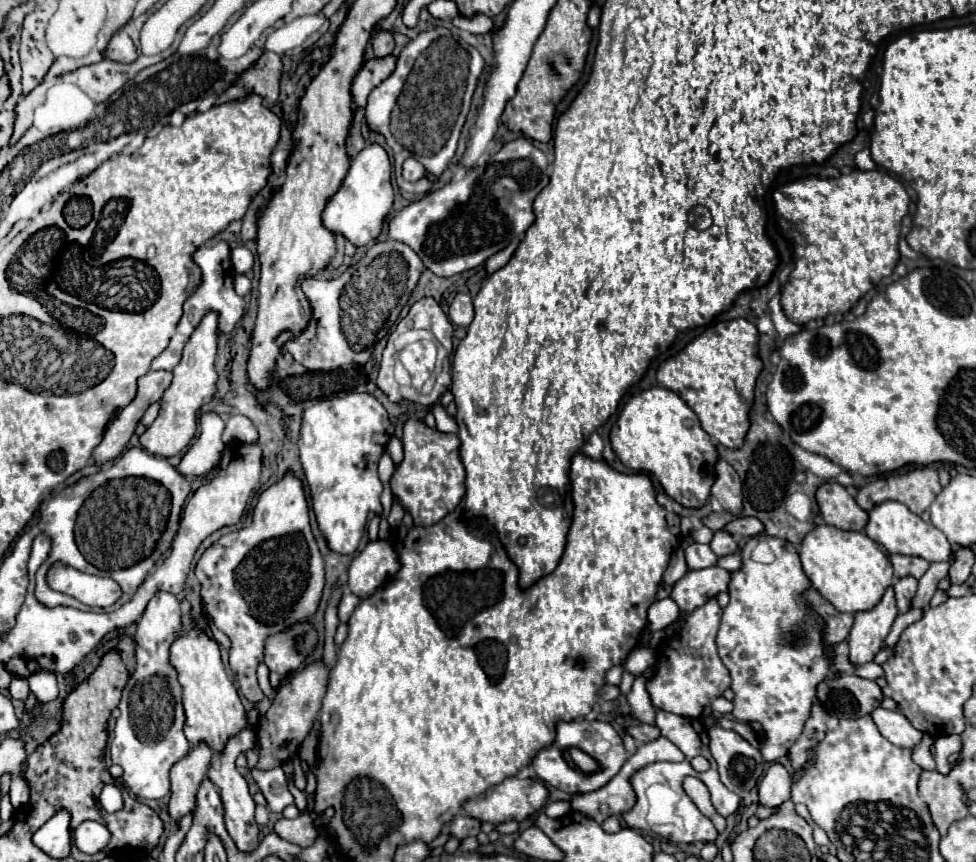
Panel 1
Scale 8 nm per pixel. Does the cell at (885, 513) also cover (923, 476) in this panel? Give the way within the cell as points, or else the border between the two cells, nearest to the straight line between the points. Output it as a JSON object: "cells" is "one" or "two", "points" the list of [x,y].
{"cells":"two","points":[[868,512],[872,511],[875,505],[880,505],[885,501],[898,501],[906,505],[915,515],[921,516]]}

